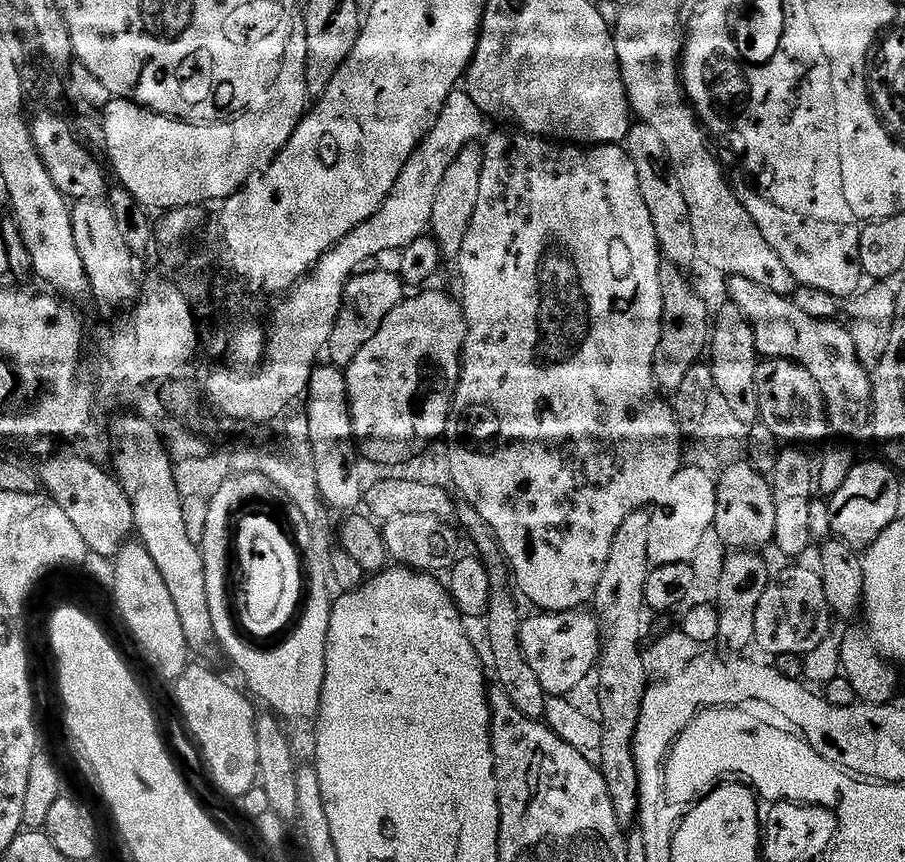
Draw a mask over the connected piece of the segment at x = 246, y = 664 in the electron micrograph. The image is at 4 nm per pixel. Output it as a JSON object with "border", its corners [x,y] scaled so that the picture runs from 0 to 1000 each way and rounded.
{"border":[[[274,549],[256,552],[246,559],[229,584],[227,619],[220,637],[223,643],[223,661],[228,664],[228,700],[232,703],[232,722],[236,722],[240,748],[244,753],[248,751],[248,756],[256,765],[257,773],[270,783],[275,798],[273,802],[296,820],[293,823],[299,824],[315,836],[348,836],[354,829],[354,811],[360,782],[360,745],[367,711],[365,682],[354,682],[354,677],[349,677],[349,687],[345,687],[345,705],[340,705],[340,715],[336,715],[331,733],[323,738],[323,747],[314,747],[309,756],[292,761],[292,756],[278,756],[278,752],[270,752],[270,747],[261,742],[261,733],[252,729],[252,715],[248,715],[248,682],[243,682],[243,673],[239,673],[239,640],[248,640],[248,631],[252,631],[252,617],[243,617],[243,613],[239,613],[239,597],[246,589],[294,589],[296,594],[303,589],[318,589],[316,574],[290,550]]]}

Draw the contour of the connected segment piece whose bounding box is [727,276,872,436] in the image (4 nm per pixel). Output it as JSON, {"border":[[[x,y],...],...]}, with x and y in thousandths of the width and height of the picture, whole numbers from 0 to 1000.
{"border":[[[808,321],[803,326],[804,345],[813,358],[827,372],[831,382],[831,396],[835,398],[835,407],[841,414],[850,418],[875,418],[886,423],[904,445],[904,452],[910,463],[910,474],[915,478],[915,495],[928,506],[946,506],[960,495],[964,485],[964,437],[948,421],[946,407],[943,404],[940,389],[927,381],[927,375],[918,371],[901,371],[891,369],[886,360],[872,345],[849,339],[842,332],[829,327],[824,323]]]}

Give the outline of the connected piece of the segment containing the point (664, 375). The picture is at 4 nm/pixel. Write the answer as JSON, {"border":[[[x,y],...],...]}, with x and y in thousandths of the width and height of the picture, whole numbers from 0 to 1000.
{"border":[[[737,304],[729,307],[729,326],[731,327],[731,387],[727,392],[727,406],[723,406],[723,439],[726,451],[734,457],[745,457],[749,448],[754,448],[754,439],[758,439],[769,422],[775,421],[777,411],[785,399],[785,367],[782,371],[782,353],[776,345],[769,343],[765,329],[757,317],[746,306]]]}

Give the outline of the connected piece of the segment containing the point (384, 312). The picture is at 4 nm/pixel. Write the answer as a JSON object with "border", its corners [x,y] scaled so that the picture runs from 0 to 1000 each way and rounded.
{"border":[[[399,314],[386,325],[380,338],[380,349],[376,356],[373,369],[369,374],[369,383],[362,393],[360,413],[364,413],[370,426],[380,429],[387,420],[391,420],[391,411],[418,387],[418,378],[449,346],[446,326],[436,314],[433,316],[407,316]]]}

